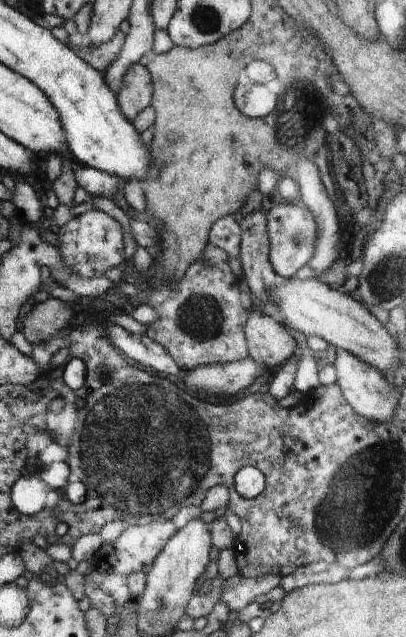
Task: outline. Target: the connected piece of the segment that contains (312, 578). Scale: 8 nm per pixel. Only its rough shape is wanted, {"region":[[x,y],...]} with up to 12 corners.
{"region":[[313,562],[283,576],[288,594],[306,585],[343,580],[350,569]]}

